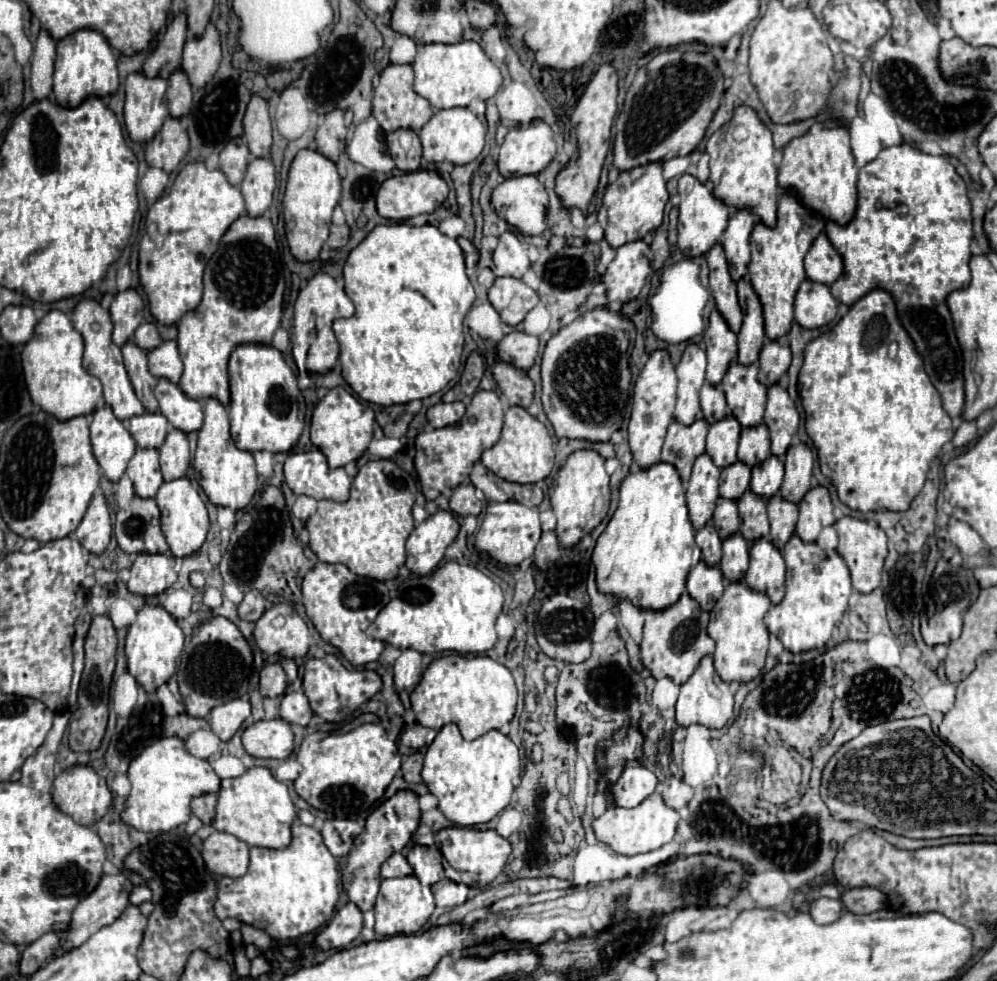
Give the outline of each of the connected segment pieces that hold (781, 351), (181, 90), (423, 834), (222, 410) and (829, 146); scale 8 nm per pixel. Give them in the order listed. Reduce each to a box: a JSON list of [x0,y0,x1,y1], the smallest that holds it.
[[759,340,791,386],[167,68,191,116],[415,824,435,846],[193,398,257,510],[779,118,857,224]]

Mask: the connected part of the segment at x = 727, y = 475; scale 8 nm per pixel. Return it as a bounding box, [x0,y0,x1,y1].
[719,462,751,500]

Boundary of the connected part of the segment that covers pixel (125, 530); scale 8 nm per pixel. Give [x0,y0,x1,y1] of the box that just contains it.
[115,496,167,554]

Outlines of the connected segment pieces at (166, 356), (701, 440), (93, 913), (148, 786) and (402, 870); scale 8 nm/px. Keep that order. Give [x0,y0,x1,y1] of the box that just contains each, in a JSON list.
[[149,340,183,384],[661,418,709,482],[61,872,133,948],[121,738,219,832],[381,852,413,878]]

